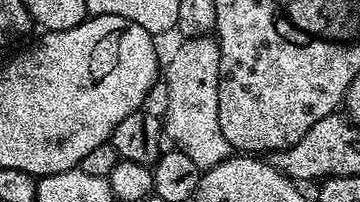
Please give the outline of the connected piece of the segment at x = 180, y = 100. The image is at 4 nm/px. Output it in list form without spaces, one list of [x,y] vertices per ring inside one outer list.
[[[189,36],[172,55],[170,61],[165,62],[162,73],[166,79],[166,107],[162,110],[162,126],[165,136],[174,141],[173,146],[186,154],[194,165],[201,171],[218,165],[222,160],[233,154],[233,147],[223,136],[221,126],[218,125],[218,77],[220,76],[221,53],[220,46],[213,36]]]

